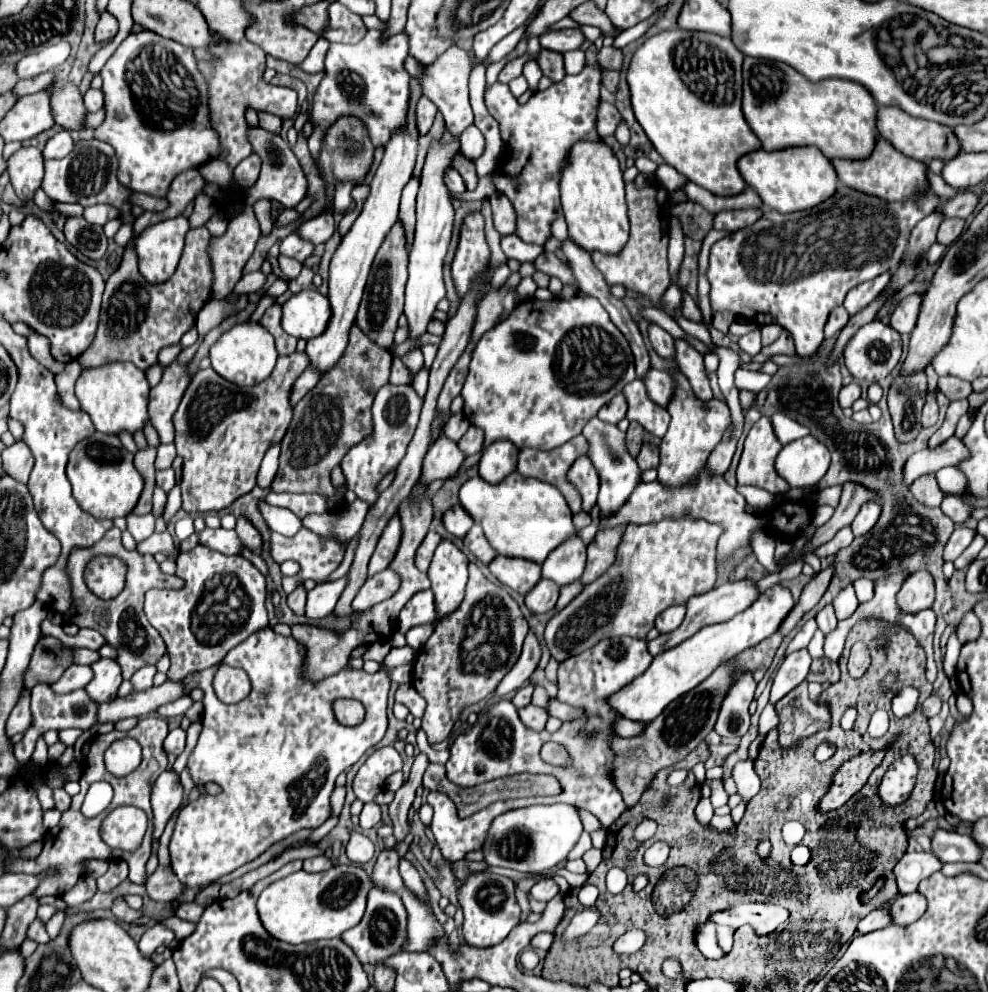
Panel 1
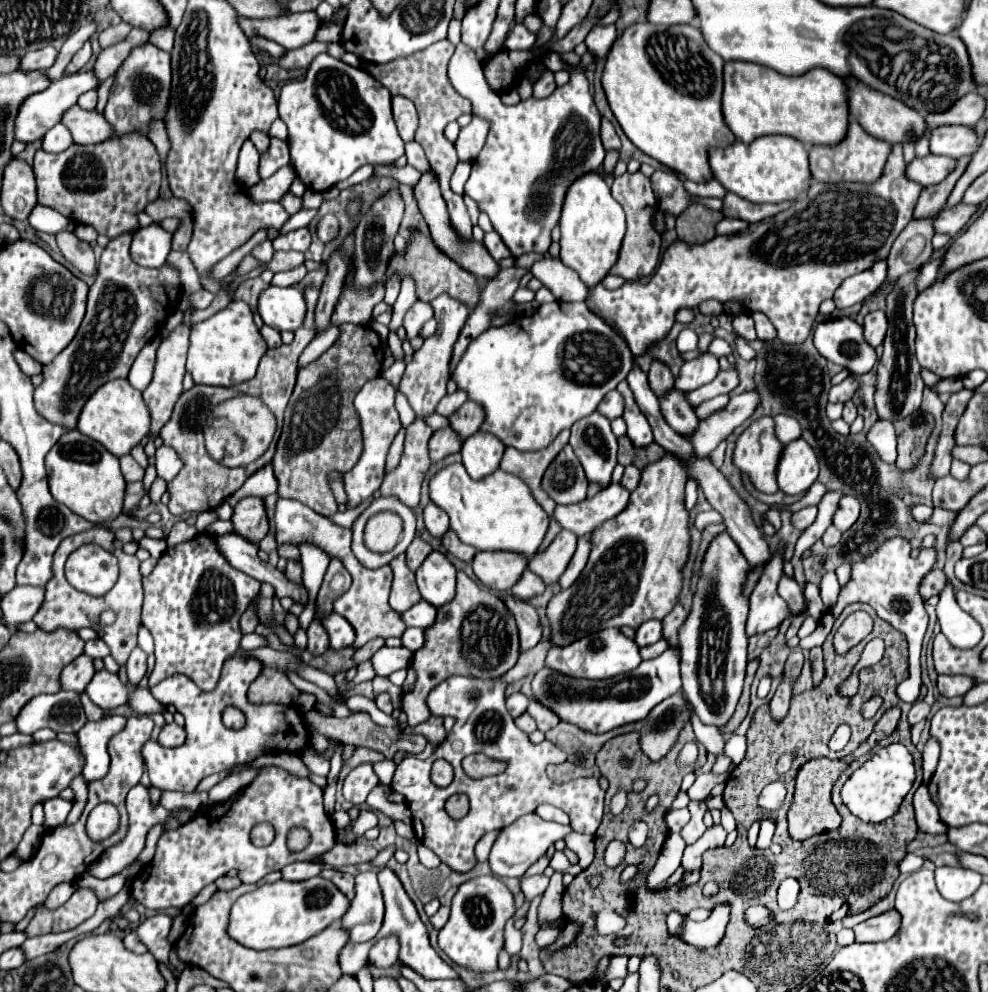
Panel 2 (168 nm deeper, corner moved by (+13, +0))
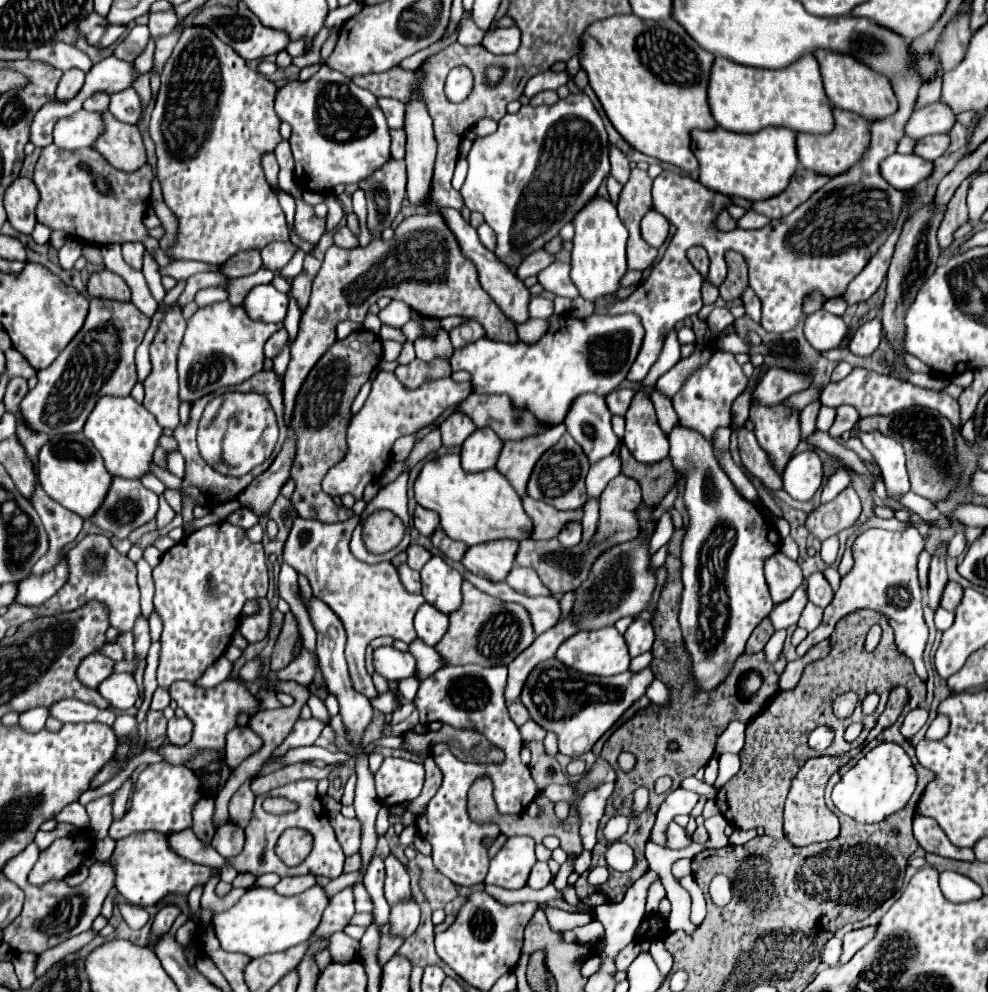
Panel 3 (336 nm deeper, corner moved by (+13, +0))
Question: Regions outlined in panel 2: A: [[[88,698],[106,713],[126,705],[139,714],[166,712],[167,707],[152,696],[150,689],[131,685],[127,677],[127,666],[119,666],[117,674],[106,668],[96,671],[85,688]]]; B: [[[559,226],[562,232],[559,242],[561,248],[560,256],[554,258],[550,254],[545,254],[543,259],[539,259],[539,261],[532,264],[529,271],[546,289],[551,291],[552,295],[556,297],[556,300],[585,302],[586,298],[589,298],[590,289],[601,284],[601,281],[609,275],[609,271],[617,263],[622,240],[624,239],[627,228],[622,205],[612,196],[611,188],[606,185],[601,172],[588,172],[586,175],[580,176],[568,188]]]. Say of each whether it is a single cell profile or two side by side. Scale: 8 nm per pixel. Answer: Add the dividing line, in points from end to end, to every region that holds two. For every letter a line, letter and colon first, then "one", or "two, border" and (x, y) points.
A: two, border (117, 674), (127, 690), (127, 703)
B: two, border (558, 257), (561, 262), (569, 266), (590, 288)

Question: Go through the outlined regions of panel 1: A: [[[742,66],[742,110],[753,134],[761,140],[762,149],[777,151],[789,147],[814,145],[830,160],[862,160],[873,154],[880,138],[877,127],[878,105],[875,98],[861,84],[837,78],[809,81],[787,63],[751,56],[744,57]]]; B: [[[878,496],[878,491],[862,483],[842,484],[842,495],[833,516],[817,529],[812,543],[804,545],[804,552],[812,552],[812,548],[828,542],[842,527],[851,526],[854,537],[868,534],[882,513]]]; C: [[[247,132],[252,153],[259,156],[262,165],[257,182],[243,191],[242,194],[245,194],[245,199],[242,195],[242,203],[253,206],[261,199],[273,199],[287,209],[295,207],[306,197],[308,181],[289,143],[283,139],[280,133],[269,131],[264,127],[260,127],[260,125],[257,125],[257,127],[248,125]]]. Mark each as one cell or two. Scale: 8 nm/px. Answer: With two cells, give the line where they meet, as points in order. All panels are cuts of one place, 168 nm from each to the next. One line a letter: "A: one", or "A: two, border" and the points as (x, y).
A: one
B: two, border (877, 501), (868, 500), (858, 510), (850, 523), (851, 525)
C: one

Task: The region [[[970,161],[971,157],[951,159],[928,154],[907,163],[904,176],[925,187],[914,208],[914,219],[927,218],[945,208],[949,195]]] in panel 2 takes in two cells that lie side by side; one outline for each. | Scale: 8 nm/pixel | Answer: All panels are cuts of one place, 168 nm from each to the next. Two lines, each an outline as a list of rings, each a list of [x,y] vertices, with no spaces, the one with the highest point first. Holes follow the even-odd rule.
[[[928,154],[907,163],[904,176],[922,187],[929,187],[943,182],[956,166],[956,159]]]
[[[963,157],[956,159],[956,166],[943,182],[936,185],[925,187],[920,192],[920,198],[913,211],[913,218],[927,218],[936,213],[939,213],[946,206],[949,195],[952,193],[954,186],[960,176],[966,171],[966,167],[971,161],[971,157]]]

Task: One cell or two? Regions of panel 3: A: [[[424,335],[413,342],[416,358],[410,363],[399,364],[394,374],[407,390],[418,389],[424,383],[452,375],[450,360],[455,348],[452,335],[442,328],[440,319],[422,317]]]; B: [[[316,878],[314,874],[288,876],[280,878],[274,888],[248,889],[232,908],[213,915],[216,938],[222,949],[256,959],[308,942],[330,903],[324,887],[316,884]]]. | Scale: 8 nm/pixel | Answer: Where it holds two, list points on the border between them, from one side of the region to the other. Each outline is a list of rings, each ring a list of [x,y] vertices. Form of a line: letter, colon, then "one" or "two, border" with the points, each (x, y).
A: two, border (416, 358), (431, 360), (434, 357), (443, 357), (448, 359)
B: two, border (315, 884), (301, 892), (288, 895), (280, 894), (273, 889)

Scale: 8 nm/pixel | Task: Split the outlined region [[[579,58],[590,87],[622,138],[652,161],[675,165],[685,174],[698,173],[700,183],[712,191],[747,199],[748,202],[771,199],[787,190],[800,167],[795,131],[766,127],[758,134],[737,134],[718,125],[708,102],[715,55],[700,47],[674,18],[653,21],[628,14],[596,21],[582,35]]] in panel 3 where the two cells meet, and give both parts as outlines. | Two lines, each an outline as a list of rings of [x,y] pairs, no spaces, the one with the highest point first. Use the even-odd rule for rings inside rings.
[[[633,14],[608,17],[608,19],[602,19],[602,21],[596,21],[592,23],[588,29],[586,29],[585,34],[581,38],[581,52],[579,53],[580,67],[586,71],[589,79],[589,85],[594,90],[594,93],[600,99],[604,111],[608,120],[614,125],[616,131],[622,135],[622,138],[633,149],[636,149],[639,153],[647,155],[647,158],[651,158],[652,161],[669,163],[670,165],[675,165],[679,168],[679,171],[685,174],[697,173],[699,169],[698,159],[694,156],[693,149],[691,147],[692,140],[691,134],[693,130],[710,131],[719,127],[716,119],[712,116],[712,112],[708,102],[708,87],[710,85],[710,75],[712,72],[712,64],[715,61],[715,55],[700,47],[699,43],[696,43],[692,36],[688,35],[686,29],[678,23],[674,18],[653,21],[640,19]]]
[[[716,127],[710,131],[693,130],[694,156],[698,159],[700,183],[725,196],[737,196],[748,202],[759,202],[787,190],[799,169],[797,133],[784,127],[766,127],[758,134],[737,134]]]

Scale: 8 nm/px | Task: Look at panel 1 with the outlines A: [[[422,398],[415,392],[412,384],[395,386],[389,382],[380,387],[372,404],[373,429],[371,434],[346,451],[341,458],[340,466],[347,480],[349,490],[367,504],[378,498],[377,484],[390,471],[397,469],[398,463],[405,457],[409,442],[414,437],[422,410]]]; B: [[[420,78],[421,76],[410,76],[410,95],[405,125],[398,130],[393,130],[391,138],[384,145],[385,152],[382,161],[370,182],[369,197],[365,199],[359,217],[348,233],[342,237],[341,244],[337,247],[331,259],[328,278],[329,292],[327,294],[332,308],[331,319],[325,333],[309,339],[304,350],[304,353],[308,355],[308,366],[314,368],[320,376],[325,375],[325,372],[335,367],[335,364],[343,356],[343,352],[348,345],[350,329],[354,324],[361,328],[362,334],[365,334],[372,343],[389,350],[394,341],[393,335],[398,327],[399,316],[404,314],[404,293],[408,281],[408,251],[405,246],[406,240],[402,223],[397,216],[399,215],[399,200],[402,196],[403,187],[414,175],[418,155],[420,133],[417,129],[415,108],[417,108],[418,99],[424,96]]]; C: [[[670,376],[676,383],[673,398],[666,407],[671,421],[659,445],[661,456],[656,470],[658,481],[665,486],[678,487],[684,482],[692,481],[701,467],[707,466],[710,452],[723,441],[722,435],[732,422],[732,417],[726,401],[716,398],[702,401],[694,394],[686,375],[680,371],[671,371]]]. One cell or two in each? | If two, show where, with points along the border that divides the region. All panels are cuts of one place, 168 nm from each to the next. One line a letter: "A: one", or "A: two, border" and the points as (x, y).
A: one
B: two, border (398, 221), (388, 230), (369, 267), (369, 274), (355, 315), (356, 323)
C: one

